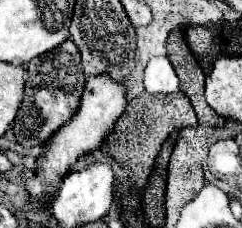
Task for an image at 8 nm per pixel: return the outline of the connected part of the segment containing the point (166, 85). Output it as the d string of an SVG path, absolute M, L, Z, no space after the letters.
M154 57L144 71L144 87L150 93L174 93L178 89L178 75L168 57Z

